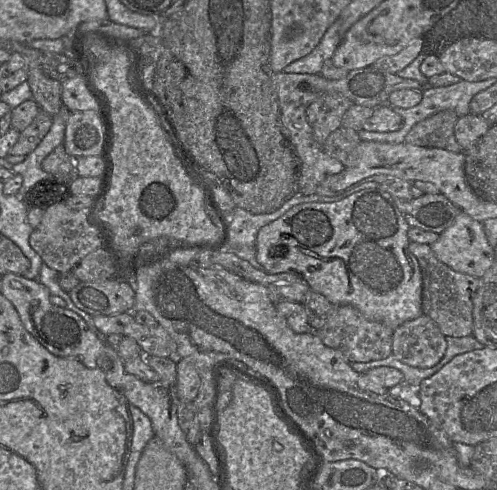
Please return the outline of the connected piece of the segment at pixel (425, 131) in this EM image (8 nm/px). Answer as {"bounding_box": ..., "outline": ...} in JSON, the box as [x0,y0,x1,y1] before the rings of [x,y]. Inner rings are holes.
{"bounding_box":[405,110,462,153],"outline":[[[453,110],[440,111],[416,123],[405,137],[405,142],[421,147],[435,147],[454,153],[462,151],[454,127],[459,116]]]}

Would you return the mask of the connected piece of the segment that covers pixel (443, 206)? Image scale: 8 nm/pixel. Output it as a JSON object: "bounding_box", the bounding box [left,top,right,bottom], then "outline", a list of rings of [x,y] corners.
{"bounding_box":[405,194,461,234],"outline":[[[424,194],[424,196],[411,201],[411,211],[405,215],[405,219],[411,228],[441,234],[453,224],[460,212],[461,210],[443,194]]]}

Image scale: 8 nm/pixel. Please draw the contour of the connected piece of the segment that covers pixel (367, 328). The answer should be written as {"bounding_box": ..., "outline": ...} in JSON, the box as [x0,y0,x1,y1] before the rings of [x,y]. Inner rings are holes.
{"bounding_box":[312,306,393,363],"outline":[[[335,306],[325,325],[318,331],[312,331],[318,335],[324,345],[339,350],[350,363],[367,363],[373,360],[382,360],[392,354],[393,329],[376,321],[365,318],[352,306]]]}

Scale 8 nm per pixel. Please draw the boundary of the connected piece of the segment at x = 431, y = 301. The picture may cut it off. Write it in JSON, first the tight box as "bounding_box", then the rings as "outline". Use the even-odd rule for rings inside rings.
{"bounding_box":[409,241,480,337],"outline":[[[410,241],[409,251],[417,258],[422,272],[422,311],[440,328],[445,337],[473,334],[474,298],[480,278],[454,271],[437,259],[429,244]]]}

